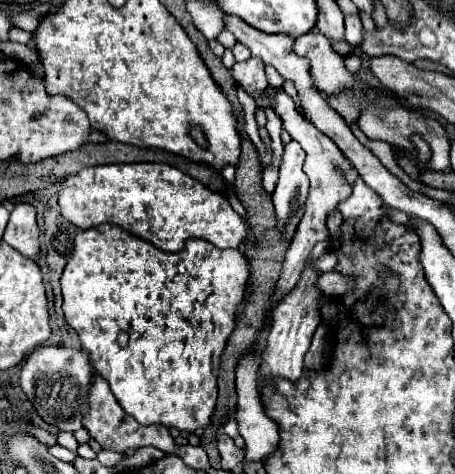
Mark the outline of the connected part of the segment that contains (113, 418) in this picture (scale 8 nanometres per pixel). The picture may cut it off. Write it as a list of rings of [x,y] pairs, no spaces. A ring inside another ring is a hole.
[[[93,372],[93,380],[91,380],[91,390],[89,390],[89,412],[83,418],[83,428],[87,428],[89,436],[93,440],[97,440],[101,444],[101,448],[105,450],[113,450],[117,454],[125,454],[127,450],[137,450],[143,446],[155,446],[167,454],[175,454],[181,456],[182,447],[175,446],[167,426],[141,426],[139,422],[135,422],[135,418],[131,418],[121,406],[119,402],[115,402],[115,396],[111,394],[107,380],[99,378],[97,372]]]

